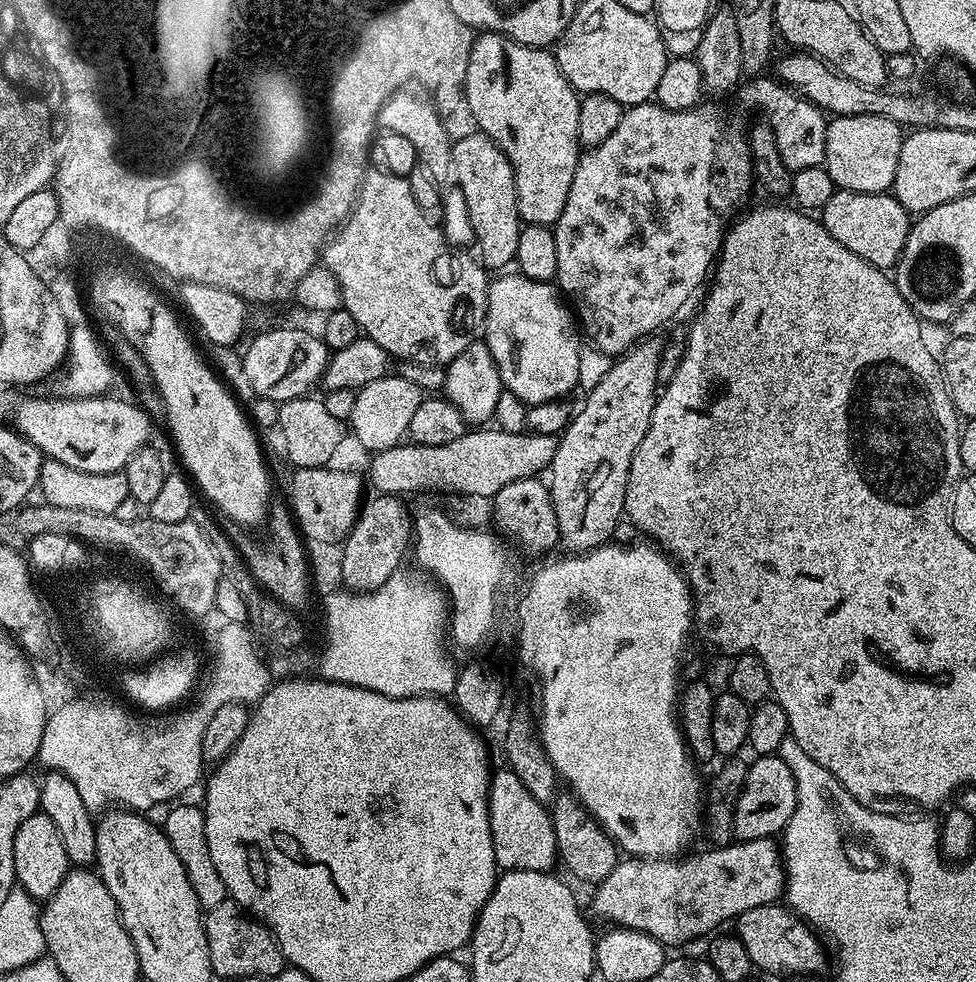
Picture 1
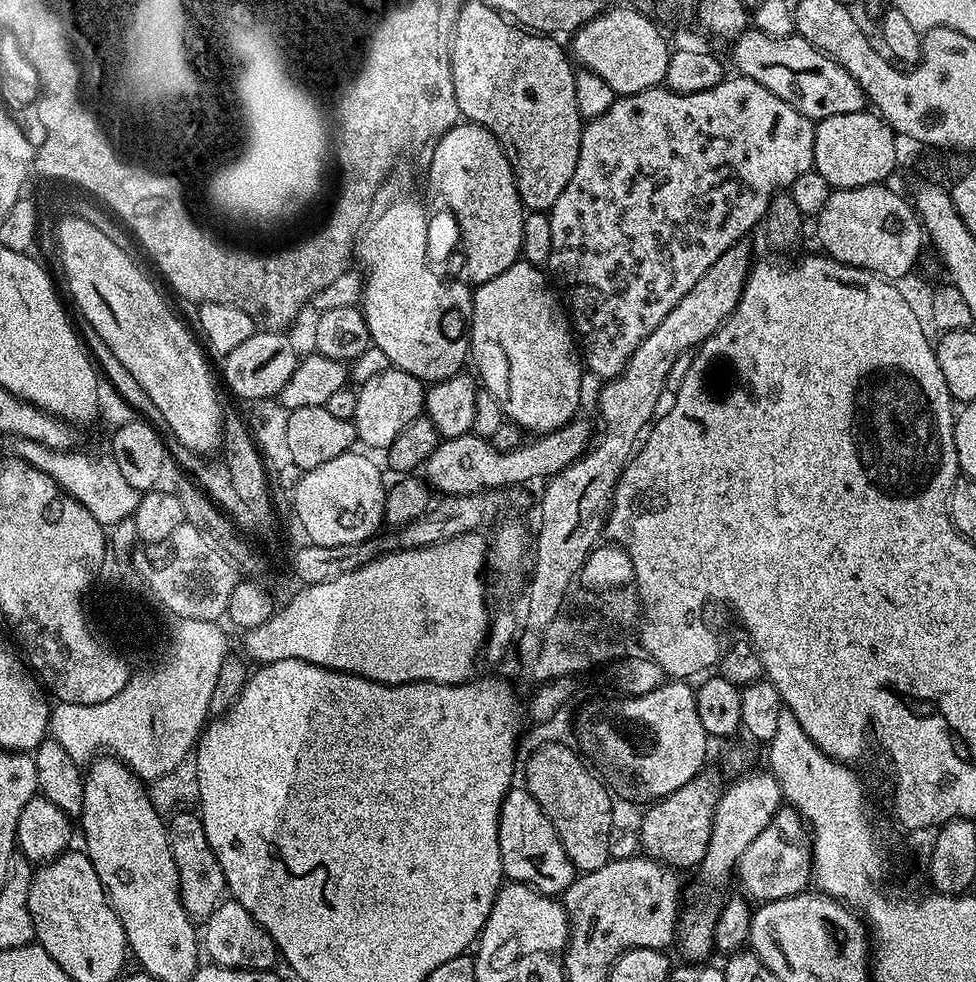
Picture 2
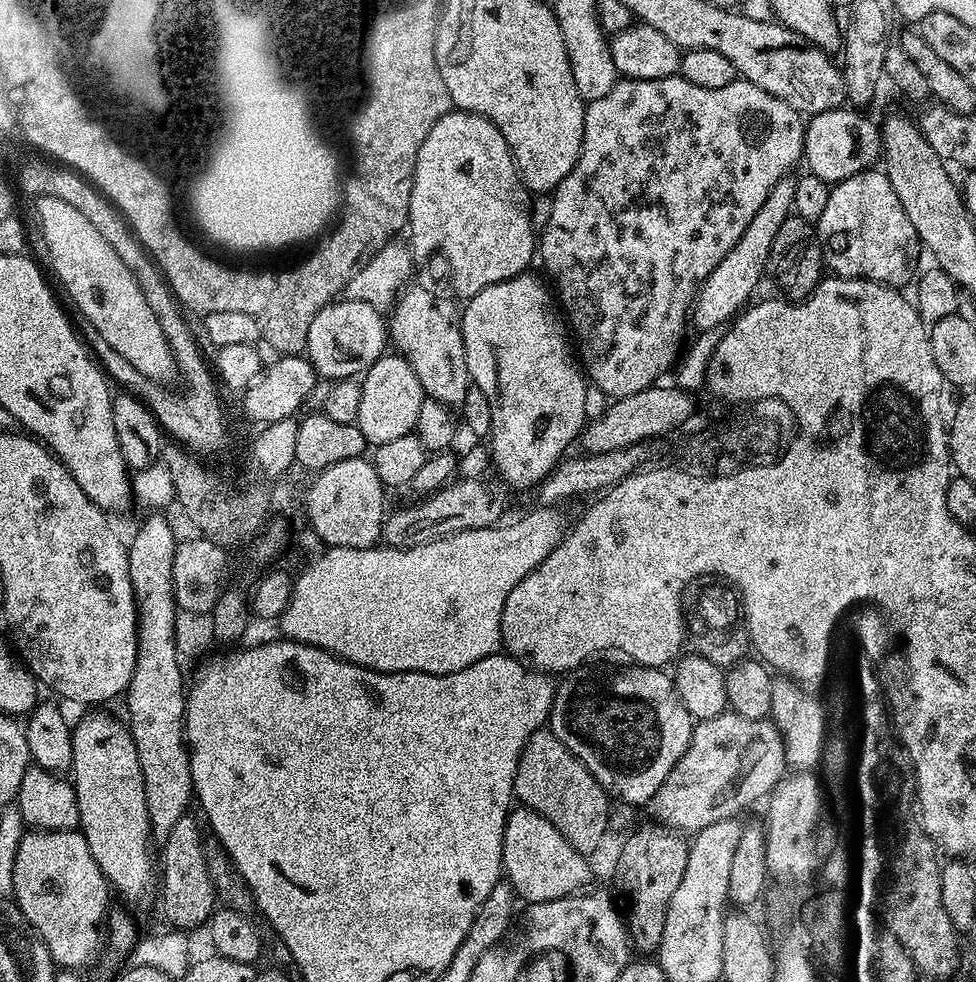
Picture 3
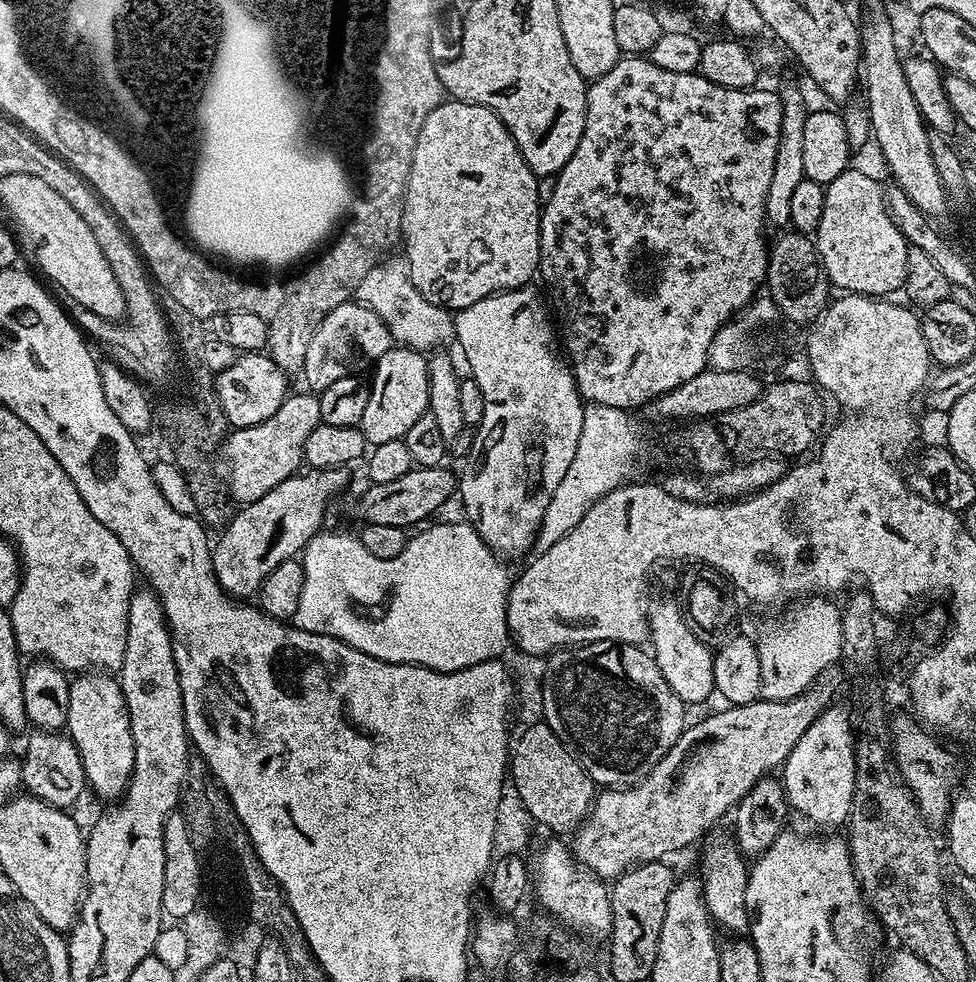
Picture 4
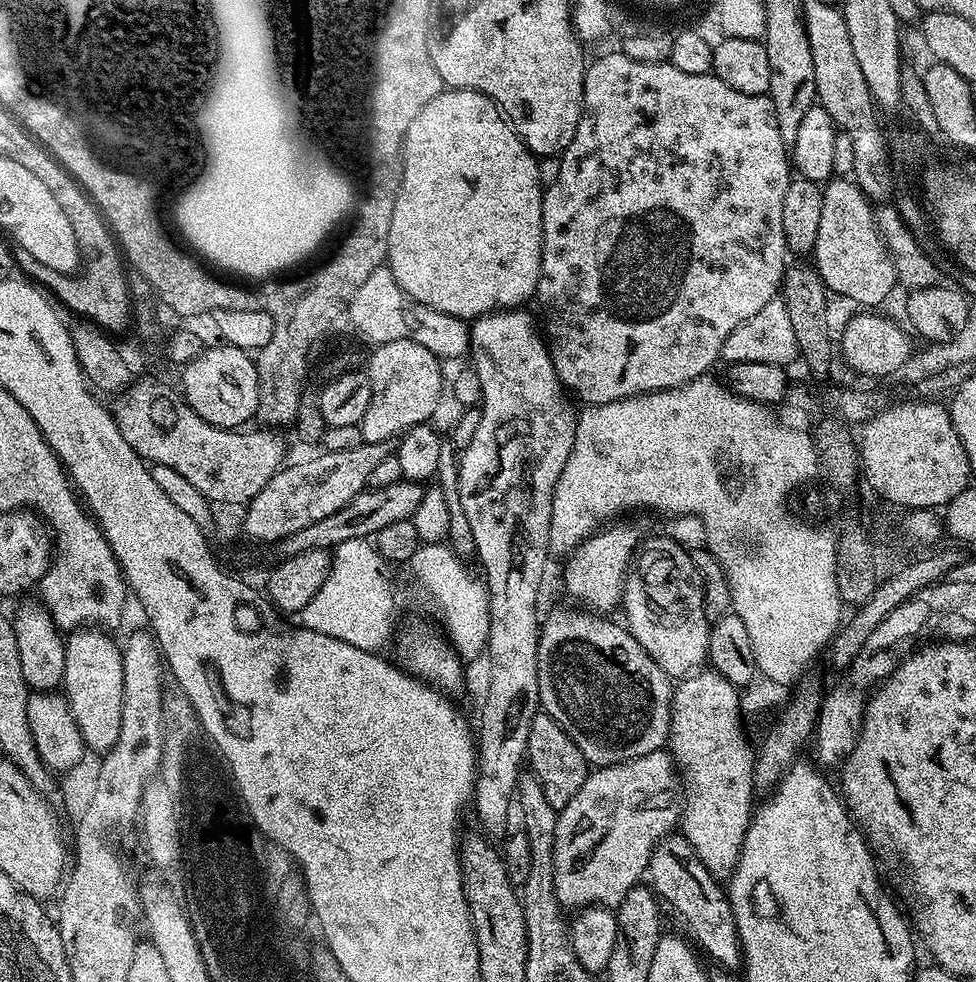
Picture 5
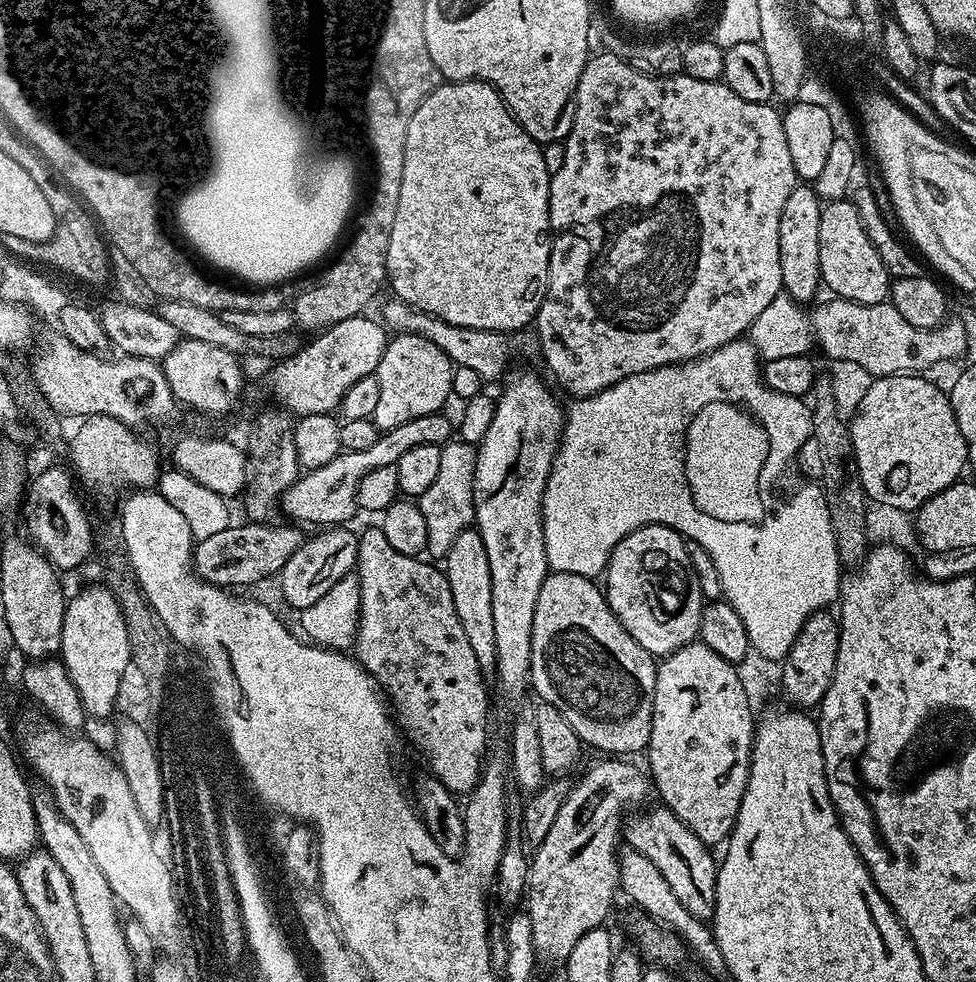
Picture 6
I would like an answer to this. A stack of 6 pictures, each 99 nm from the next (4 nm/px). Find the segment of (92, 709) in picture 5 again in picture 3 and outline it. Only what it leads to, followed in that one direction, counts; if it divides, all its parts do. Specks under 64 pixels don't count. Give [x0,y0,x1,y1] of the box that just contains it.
[70,710,158,904]

